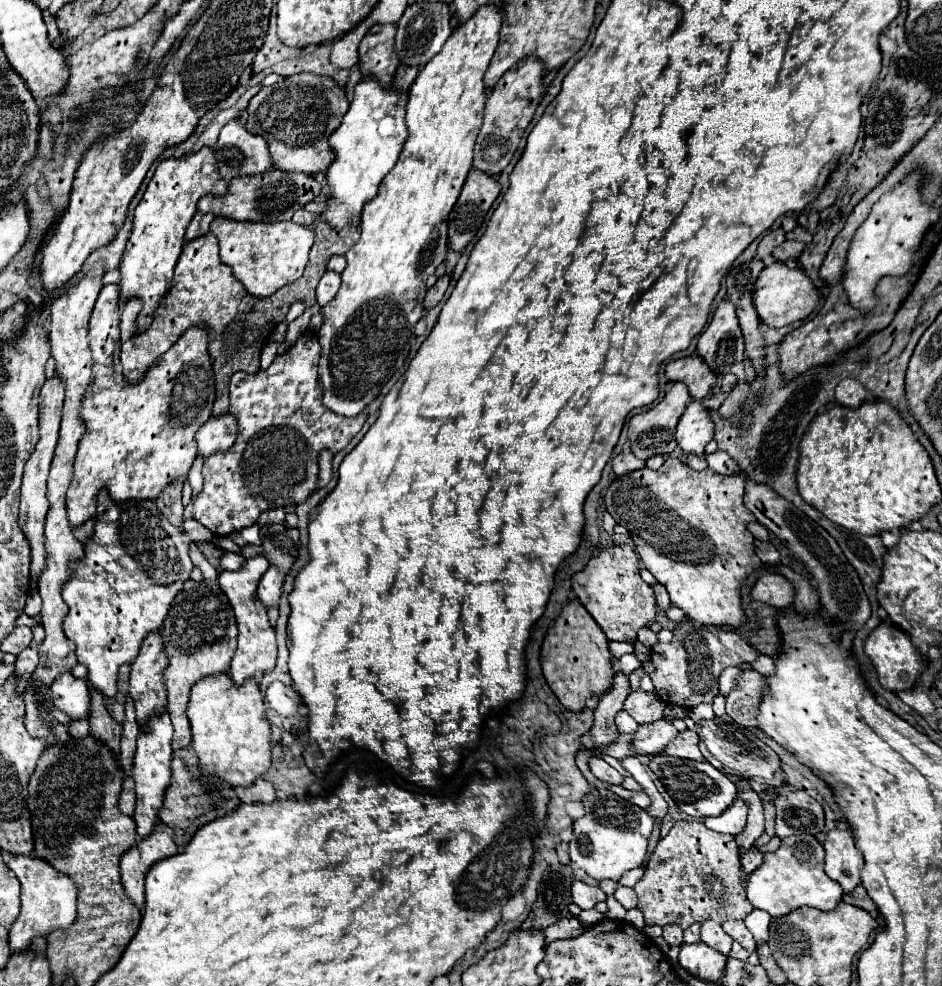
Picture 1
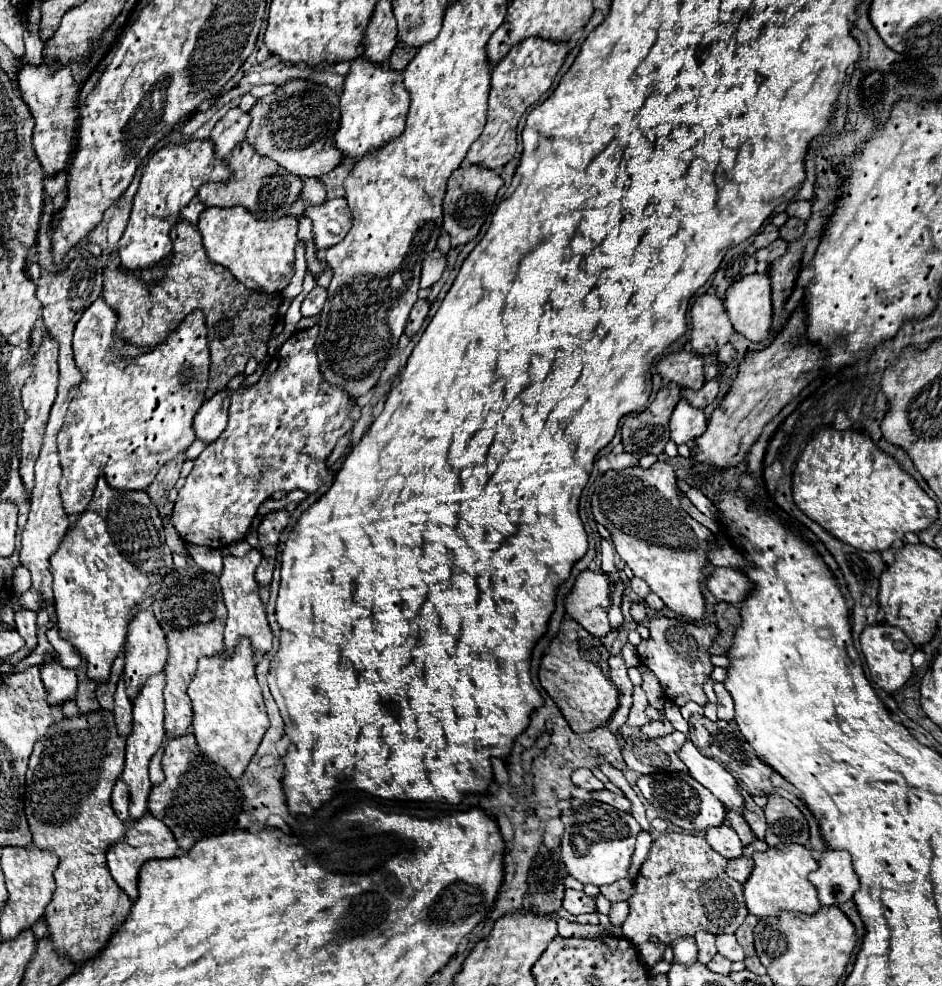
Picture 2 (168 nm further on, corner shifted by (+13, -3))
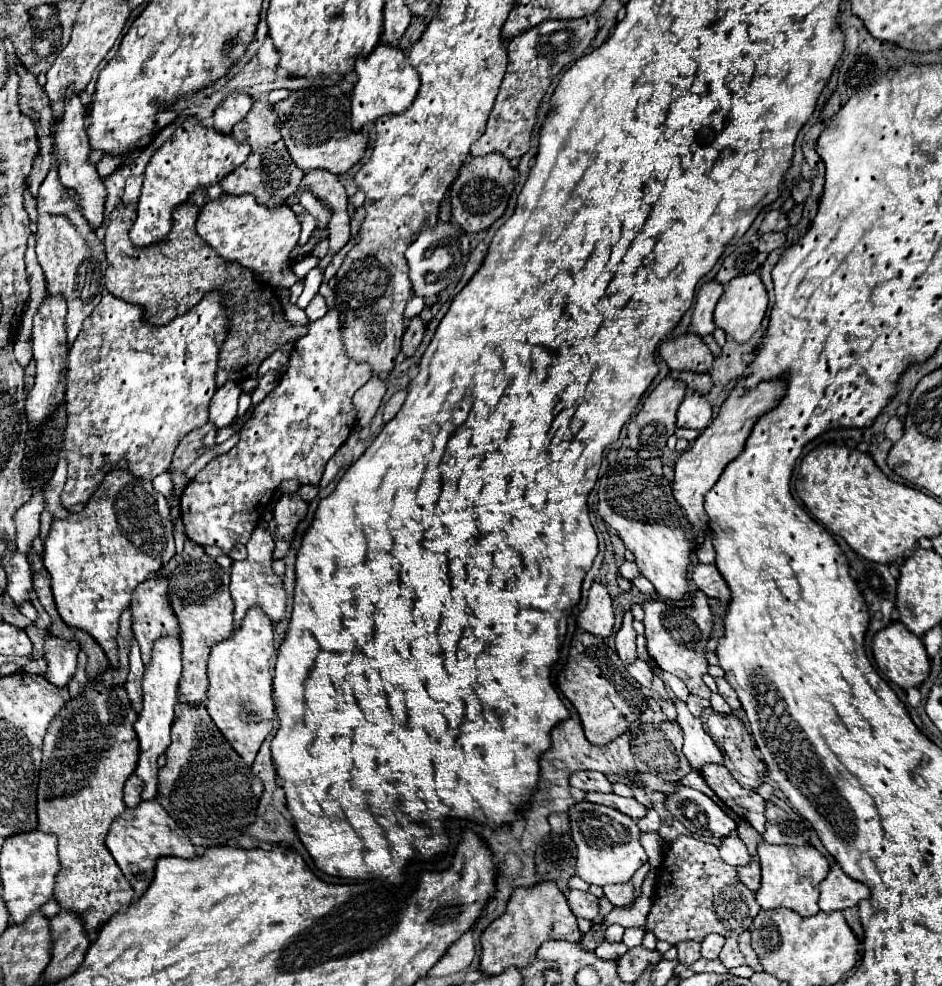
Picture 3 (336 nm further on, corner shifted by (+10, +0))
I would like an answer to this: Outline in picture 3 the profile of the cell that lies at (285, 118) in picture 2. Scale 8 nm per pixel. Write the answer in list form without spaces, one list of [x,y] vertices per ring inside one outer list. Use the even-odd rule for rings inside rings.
[[[306,87],[292,91],[288,99],[274,105],[282,141],[298,169],[326,169],[330,173],[346,173],[364,155],[368,137],[350,133],[350,99],[340,87]]]

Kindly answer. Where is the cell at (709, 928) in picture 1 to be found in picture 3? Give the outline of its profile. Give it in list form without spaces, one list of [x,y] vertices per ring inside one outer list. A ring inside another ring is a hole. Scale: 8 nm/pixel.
[[[712,933],[710,937],[706,937],[702,941],[702,957],[704,959],[716,959],[720,949],[722,949],[722,945],[724,945],[724,937],[718,935],[718,933]]]

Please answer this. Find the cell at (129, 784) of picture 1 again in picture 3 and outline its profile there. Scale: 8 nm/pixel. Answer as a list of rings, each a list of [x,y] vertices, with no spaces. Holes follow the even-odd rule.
[[[132,775],[124,785],[124,803],[126,803],[126,807],[130,807],[130,809],[138,807],[140,793],[142,793],[142,781],[136,775]]]

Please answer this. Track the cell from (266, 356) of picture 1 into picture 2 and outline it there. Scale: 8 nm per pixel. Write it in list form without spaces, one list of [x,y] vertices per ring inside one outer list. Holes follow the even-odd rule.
[[[235,376],[225,390],[217,392],[215,396],[211,396],[209,400],[203,402],[203,406],[199,408],[197,416],[195,416],[195,422],[193,422],[193,428],[195,428],[195,434],[199,440],[205,440],[205,442],[215,442],[225,426],[227,426],[227,416],[229,416],[229,396],[233,390],[237,390],[239,386],[243,384],[243,376]]]

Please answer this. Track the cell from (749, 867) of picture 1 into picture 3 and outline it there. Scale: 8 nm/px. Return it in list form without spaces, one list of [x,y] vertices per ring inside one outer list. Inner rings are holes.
[[[752,861],[752,863],[744,865],[744,867],[736,867],[736,871],[738,871],[740,881],[742,881],[748,889],[756,891],[756,889],[760,887],[760,865],[758,865],[758,861]]]

